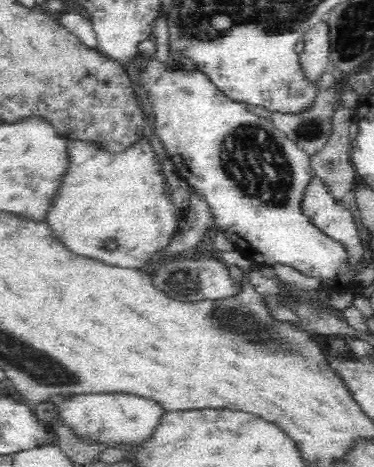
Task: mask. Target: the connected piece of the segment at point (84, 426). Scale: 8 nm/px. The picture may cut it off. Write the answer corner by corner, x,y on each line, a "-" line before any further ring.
134,393
81,394
68,397
58,407
60,416
75,433
85,439
113,443
143,444
154,435
162,415
167,412
154,399

